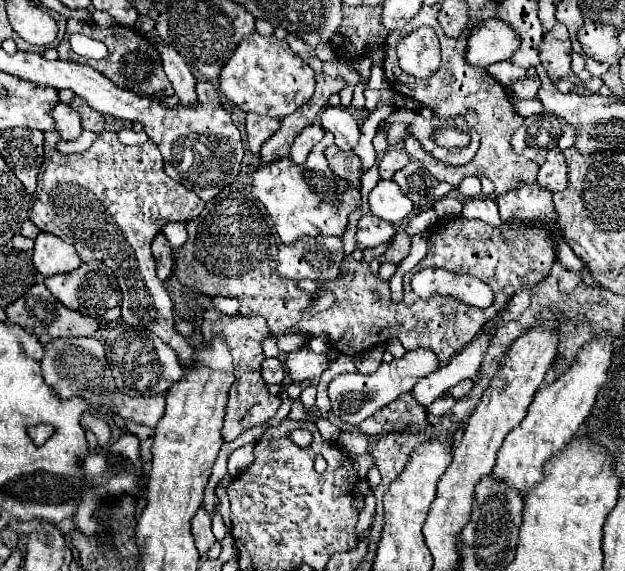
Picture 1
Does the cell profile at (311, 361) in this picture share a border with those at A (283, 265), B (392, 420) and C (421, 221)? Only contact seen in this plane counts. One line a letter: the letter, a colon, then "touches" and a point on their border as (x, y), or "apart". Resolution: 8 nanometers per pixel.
A: apart
B: apart
C: apart

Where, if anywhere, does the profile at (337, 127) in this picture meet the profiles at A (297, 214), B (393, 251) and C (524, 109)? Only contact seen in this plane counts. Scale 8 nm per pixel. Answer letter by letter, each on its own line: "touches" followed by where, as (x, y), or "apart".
A: touches (332, 133)
B: apart
C: apart

